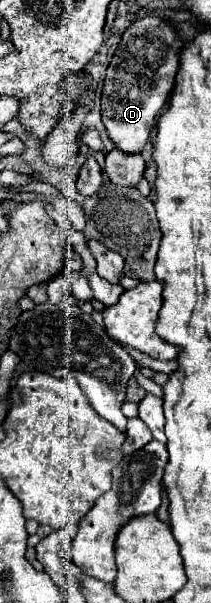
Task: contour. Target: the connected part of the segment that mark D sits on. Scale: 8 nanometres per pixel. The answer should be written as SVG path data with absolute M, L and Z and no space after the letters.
M157 17L139 19L125 29L123 39L107 67L107 77L105 77L103 95L101 95L101 119L109 133L109 139L113 141L115 147L119 147L119 151L127 151L129 155L135 155L135 153L141 153L143 145L149 141L151 127L155 125L155 117L165 107L175 87L181 47L183 47L183 41L179 41L179 37L175 35L175 29Z

